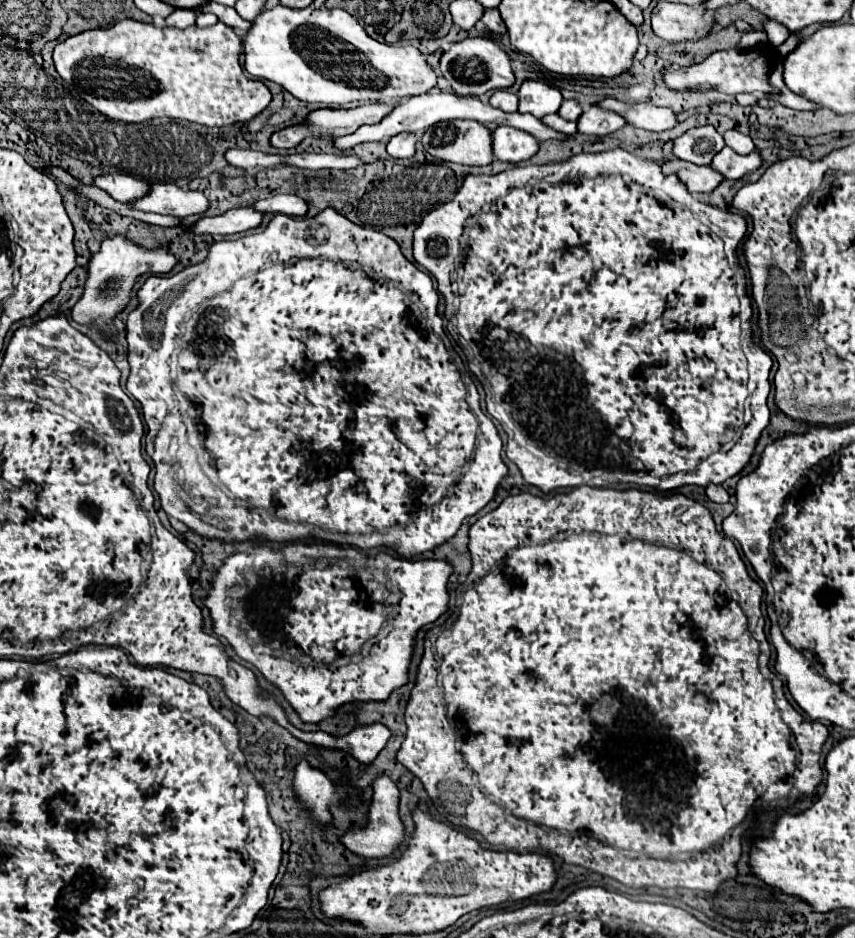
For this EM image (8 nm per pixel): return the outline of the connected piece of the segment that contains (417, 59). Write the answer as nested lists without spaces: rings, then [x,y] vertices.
[[[278,5],[274,9],[262,11],[260,17],[254,19],[254,25],[244,41],[244,67],[252,77],[274,81],[296,99],[310,103],[322,103],[328,107],[352,107],[356,103],[398,101],[402,95],[418,95],[430,87],[436,87],[436,73],[428,67],[426,59],[416,47],[398,47],[372,39],[364,27],[344,9],[316,9],[314,5],[306,9],[288,9]]]

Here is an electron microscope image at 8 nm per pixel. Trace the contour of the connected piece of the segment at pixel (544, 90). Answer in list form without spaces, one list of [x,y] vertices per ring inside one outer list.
[[[524,81],[520,91],[520,113],[530,113],[536,119],[542,119],[548,113],[556,113],[562,103],[562,95],[556,87],[550,87],[540,81]]]

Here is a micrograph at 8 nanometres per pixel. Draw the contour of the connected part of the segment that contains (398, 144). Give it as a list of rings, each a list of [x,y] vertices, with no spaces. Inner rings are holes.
[[[400,133],[398,137],[392,137],[386,145],[386,151],[394,159],[410,159],[416,151],[416,137],[412,133]]]

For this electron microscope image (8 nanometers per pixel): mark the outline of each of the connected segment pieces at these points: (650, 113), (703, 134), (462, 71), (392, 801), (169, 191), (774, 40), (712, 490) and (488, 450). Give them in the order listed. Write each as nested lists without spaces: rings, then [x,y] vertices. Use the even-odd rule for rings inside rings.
[[[606,97],[596,103],[600,109],[614,111],[626,119],[628,125],[646,129],[646,131],[666,131],[676,125],[676,115],[672,109],[656,107],[650,103],[624,103],[612,97]]]
[[[712,125],[688,129],[674,141],[674,157],[696,165],[710,165],[712,157],[722,151],[724,139]]]
[[[474,37],[454,43],[448,51],[440,57],[440,73],[450,81],[456,95],[472,95],[478,97],[486,91],[506,89],[514,83],[514,73],[510,69],[508,55],[490,39]]]
[[[378,777],[374,781],[374,799],[370,805],[370,815],[368,815],[368,829],[350,829],[340,841],[354,853],[372,857],[372,859],[386,859],[392,857],[400,843],[406,839],[406,827],[398,815],[398,803],[400,803],[400,791],[398,787],[388,779],[388,777]]]
[[[154,183],[144,197],[128,205],[138,211],[150,211],[182,219],[188,215],[204,213],[208,209],[208,199],[200,191],[182,191],[174,183]]]
[[[766,21],[766,23],[764,23],[764,29],[766,29],[768,39],[770,39],[770,43],[772,43],[774,47],[780,45],[780,43],[784,43],[784,41],[788,39],[788,35],[790,35],[784,25],[778,25],[778,21]]]
[[[710,483],[710,485],[706,487],[706,495],[708,495],[712,501],[716,501],[716,503],[728,503],[728,499],[730,499],[728,491],[726,491],[722,485],[714,485],[714,483]]]
[[[326,207],[324,211],[320,211],[312,219],[294,219],[294,217],[288,217],[288,215],[274,215],[272,221],[268,223],[268,227],[262,233],[252,233],[252,235],[244,235],[244,237],[228,239],[228,241],[216,241],[216,243],[210,245],[210,251],[208,251],[206,261],[200,261],[196,265],[186,265],[182,271],[178,271],[174,275],[150,275],[144,281],[144,285],[138,289],[136,295],[138,295],[138,307],[128,315],[128,327],[126,327],[128,363],[130,363],[130,377],[128,377],[126,389],[140,403],[142,413],[144,413],[144,421],[148,425],[146,451],[148,451],[148,455],[152,457],[152,461],[156,465],[154,489],[160,495],[162,509],[170,517],[176,517],[188,529],[192,529],[194,533],[198,533],[202,537],[220,539],[220,541],[226,541],[226,543],[248,541],[248,539],[254,539],[254,537],[266,539],[266,541],[274,541],[274,543],[324,539],[324,541],[334,543],[334,545],[350,545],[350,547],[364,549],[364,551],[388,547],[388,549],[396,551],[402,557],[414,557],[414,555],[426,553],[426,551],[430,551],[430,549],[446,543],[448,539],[452,539],[466,517],[476,515],[482,507],[486,507],[494,499],[500,481],[508,475],[508,465],[502,461],[502,439],[498,435],[496,425],[492,423],[492,418],[483,412],[478,413],[478,417],[476,417],[472,413],[470,405],[466,403],[466,395],[468,395],[466,385],[464,385],[464,381],[460,377],[460,371],[458,371],[456,363],[450,359],[450,351],[448,351],[448,347],[446,347],[446,343],[442,339],[446,338],[445,325],[443,318],[438,315],[438,293],[432,287],[430,275],[426,275],[414,263],[410,263],[402,255],[400,245],[392,237],[388,237],[388,235],[384,235],[384,233],[372,229],[372,227],[356,225],[350,219],[346,219],[344,215],[340,215],[338,211],[334,211],[332,207]],[[194,299],[198,299],[198,307],[188,315],[190,305],[194,305]]]

